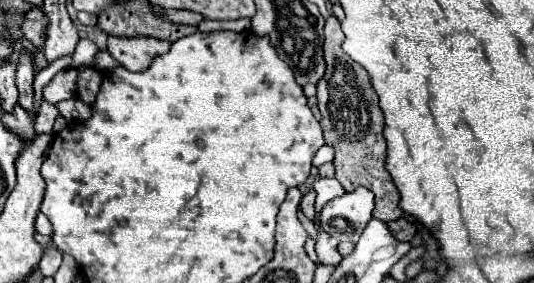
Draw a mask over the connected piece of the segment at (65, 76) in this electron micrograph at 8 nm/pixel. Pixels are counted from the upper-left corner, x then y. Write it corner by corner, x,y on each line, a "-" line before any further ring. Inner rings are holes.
65,69
55,75
55,79
43,89
43,99
49,103
57,103
63,99
75,97
75,83
77,83
77,69

